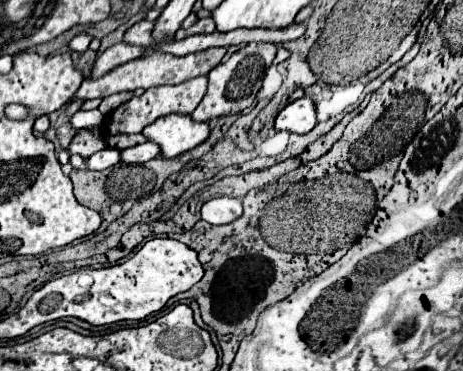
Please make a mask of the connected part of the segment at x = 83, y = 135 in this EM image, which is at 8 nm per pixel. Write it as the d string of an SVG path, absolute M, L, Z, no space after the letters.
M79 129L79 131L73 135L73 139L71 139L69 151L71 151L71 153L79 153L79 155L85 159L85 157L89 157L89 153L99 151L99 149L103 149L103 147L105 147L103 139L95 137L89 129Z

